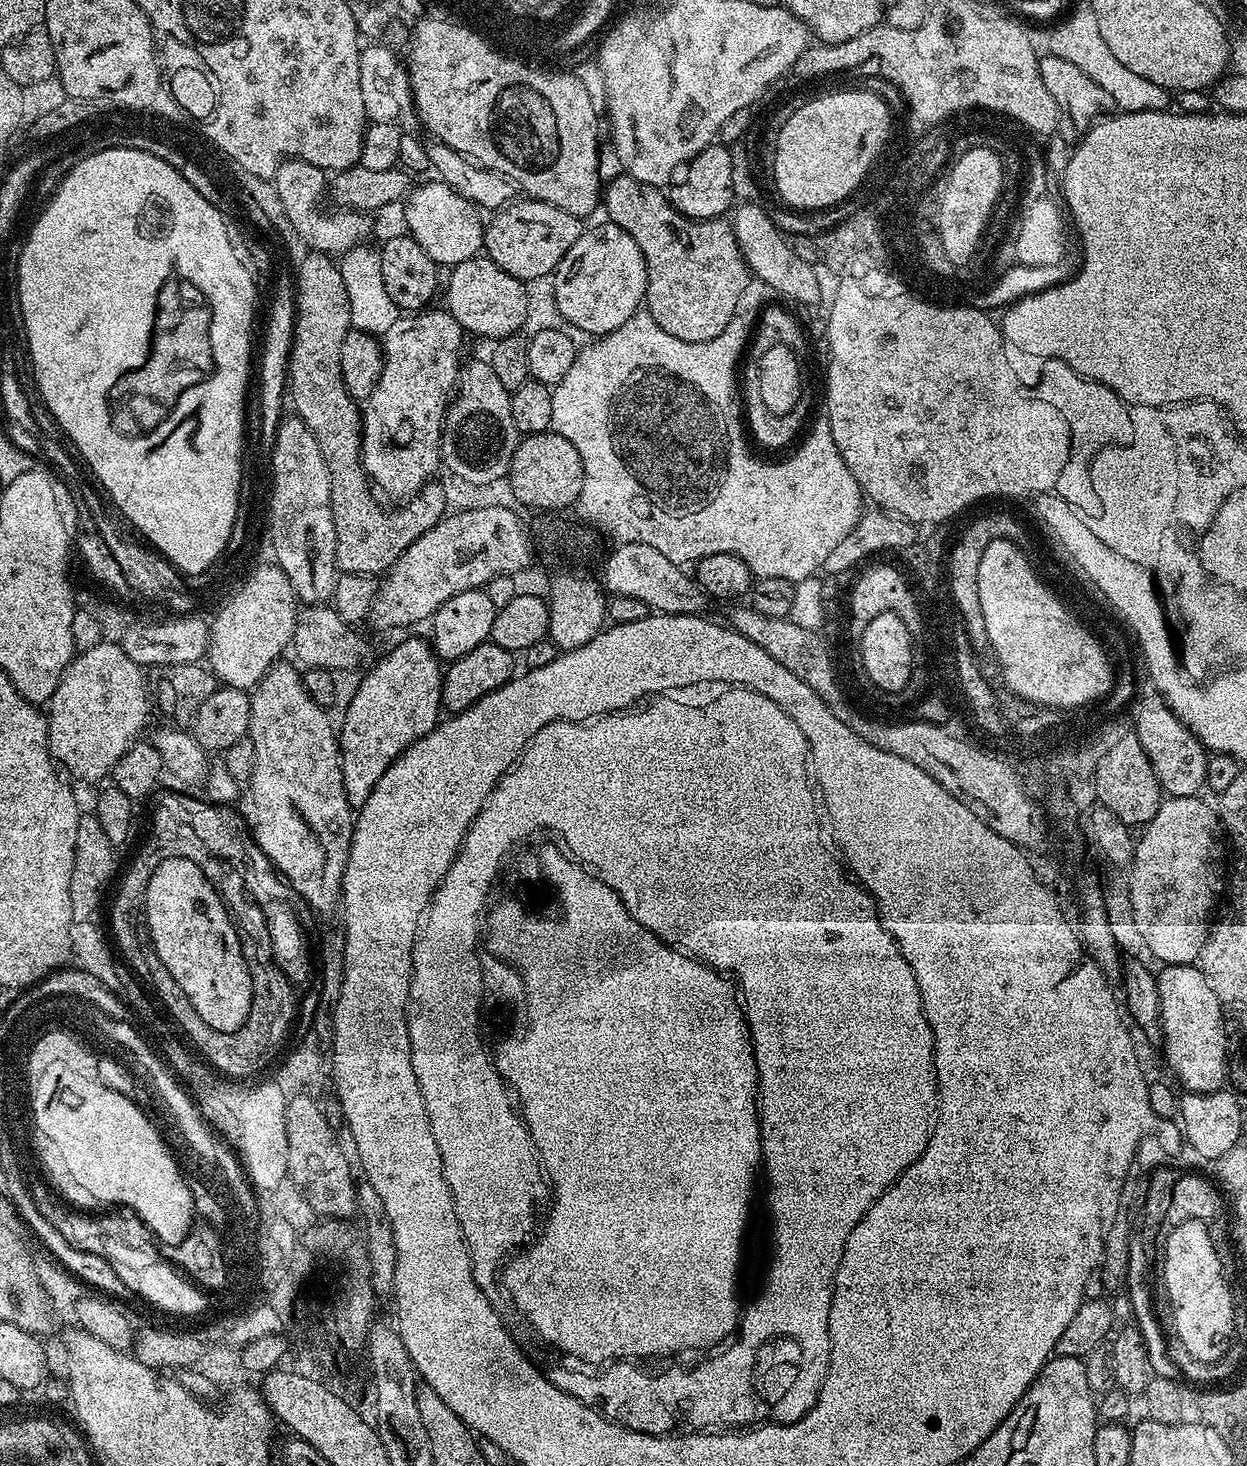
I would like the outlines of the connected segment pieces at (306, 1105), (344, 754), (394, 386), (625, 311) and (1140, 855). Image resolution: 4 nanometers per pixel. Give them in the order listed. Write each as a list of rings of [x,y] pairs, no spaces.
[[[306,1094],[291,1095],[286,1103],[285,1124],[287,1172],[303,1194],[305,1203],[323,1218],[353,1219],[359,1211],[358,1186],[350,1162],[321,1108]]]
[[[412,636],[401,644],[396,644],[372,669],[365,671],[361,685],[354,694],[347,709],[342,712],[344,721],[338,724],[340,741],[340,761],[342,762],[342,786],[346,790],[348,805],[358,810],[370,798],[374,786],[378,786],[378,778],[386,774],[386,770],[398,759],[408,747],[418,742],[426,734],[436,729],[442,719],[440,703],[440,682],[442,664],[431,643],[427,639],[419,640]]]
[[[421,310],[415,314],[401,315],[400,319],[394,322],[394,326],[390,326],[390,330],[386,330],[382,337],[382,347],[384,350],[384,365],[382,366],[382,374],[376,379],[374,390],[368,399],[362,404],[362,435],[360,437],[360,456],[364,460],[364,472],[369,478],[369,481],[377,489],[380,488],[386,495],[392,499],[392,502],[404,502],[408,497],[415,496],[425,484],[433,479],[432,476],[436,471],[442,468],[441,461],[441,440],[444,432],[444,416],[448,412],[450,405],[450,394],[457,391],[457,381],[460,379],[460,370],[462,367],[462,359],[460,360],[460,351],[464,348],[464,339],[466,333],[464,327],[461,326],[456,319],[453,318],[447,310],[440,312],[432,312],[433,310]]]
[[[611,222],[603,223],[597,228],[585,227],[578,242],[574,242],[574,246],[566,250],[562,262],[558,262],[550,280],[557,308],[563,318],[572,328],[574,326],[580,332],[589,332],[589,337],[592,338],[599,338],[607,332],[618,330],[618,326],[622,326],[626,318],[641,311],[645,303],[644,291],[648,289],[648,267],[642,258],[642,250],[638,250],[638,242],[634,242],[634,238],[630,238],[630,234],[626,234],[626,230],[622,230],[618,225]]]
[[[1199,795],[1195,796],[1168,796],[1163,801],[1158,810],[1158,814],[1154,814],[1154,818],[1150,823],[1143,825],[1141,834],[1139,833],[1136,840],[1136,855],[1132,857],[1130,865],[1130,873],[1132,877],[1128,880],[1128,904],[1132,907],[1132,924],[1140,931],[1140,936],[1144,939],[1144,944],[1157,956],[1158,959],[1164,960],[1165,965],[1169,964],[1196,964],[1200,959],[1200,951],[1202,946],[1208,941],[1208,933],[1210,931],[1210,919],[1208,915],[1212,912],[1212,899],[1216,896],[1216,875],[1220,872],[1220,840],[1222,841],[1222,825],[1218,819],[1217,813],[1207,804],[1206,801],[1200,800]]]

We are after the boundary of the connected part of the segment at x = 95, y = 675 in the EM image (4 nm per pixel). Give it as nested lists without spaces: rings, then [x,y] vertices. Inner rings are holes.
[[[105,642],[94,646],[94,650],[73,655],[72,663],[58,682],[58,690],[54,690],[52,699],[46,705],[48,750],[52,753],[53,761],[65,773],[68,771],[80,780],[100,780],[103,776],[105,779],[112,767],[141,739],[140,731],[148,724],[148,704],[150,708],[145,669],[135,664],[119,643]]]

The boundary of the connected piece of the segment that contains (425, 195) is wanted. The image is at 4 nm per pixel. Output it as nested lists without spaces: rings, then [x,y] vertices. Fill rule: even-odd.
[[[432,178],[429,184],[420,184],[409,191],[406,199],[403,201],[404,208],[404,224],[407,235],[413,236],[418,242],[418,246],[422,246],[422,250],[426,250],[426,254],[430,254],[430,258],[438,266],[451,266],[458,262],[466,262],[470,258],[481,255],[484,247],[484,229],[485,221],[480,221],[481,213],[475,204],[472,204],[466,198],[462,198],[453,188],[446,186],[439,179]]]

